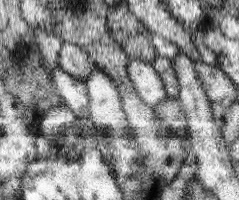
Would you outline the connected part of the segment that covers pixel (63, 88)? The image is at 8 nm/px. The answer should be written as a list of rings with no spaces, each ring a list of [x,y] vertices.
[[[58,65],[53,69],[51,75],[57,95],[62,98],[64,105],[67,105],[78,118],[88,118],[89,97],[84,81],[68,75]]]

